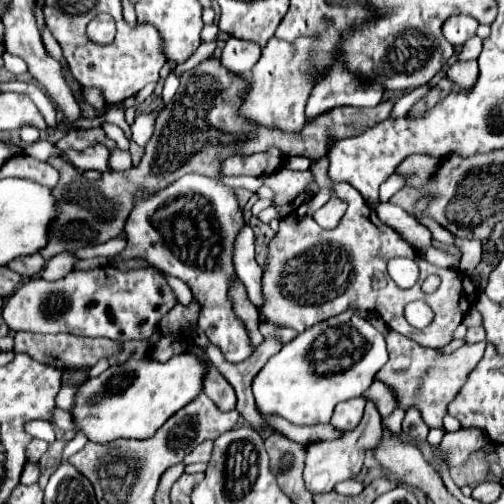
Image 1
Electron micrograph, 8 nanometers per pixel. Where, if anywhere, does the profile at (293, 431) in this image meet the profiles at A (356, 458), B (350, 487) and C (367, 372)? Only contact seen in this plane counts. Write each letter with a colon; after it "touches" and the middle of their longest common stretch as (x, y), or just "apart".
A: touches (325, 440)
B: apart
C: touches (292, 422)

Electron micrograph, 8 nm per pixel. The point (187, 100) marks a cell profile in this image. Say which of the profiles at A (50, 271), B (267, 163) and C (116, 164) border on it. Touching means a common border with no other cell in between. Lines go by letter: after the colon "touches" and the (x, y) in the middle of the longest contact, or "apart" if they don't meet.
A: touches (58, 254)
B: touches (250, 154)
C: touches (123, 170)

